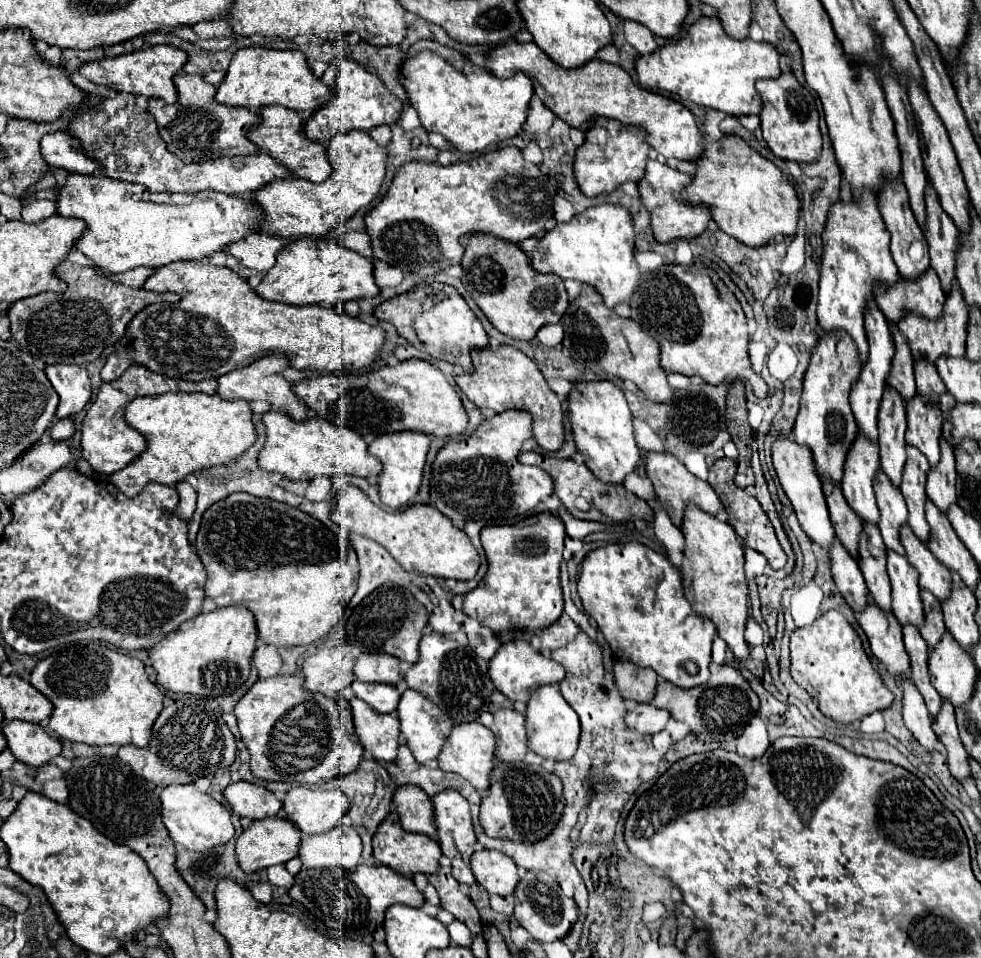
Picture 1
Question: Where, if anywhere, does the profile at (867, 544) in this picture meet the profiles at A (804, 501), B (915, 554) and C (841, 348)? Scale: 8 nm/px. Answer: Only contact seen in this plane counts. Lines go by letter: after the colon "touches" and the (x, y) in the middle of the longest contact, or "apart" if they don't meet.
A: apart
B: apart
C: apart

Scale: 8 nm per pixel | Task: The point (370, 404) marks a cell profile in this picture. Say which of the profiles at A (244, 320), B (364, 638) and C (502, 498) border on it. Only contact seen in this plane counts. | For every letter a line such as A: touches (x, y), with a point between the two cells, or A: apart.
A: touches (344, 372)
B: apart
C: touches (456, 437)

